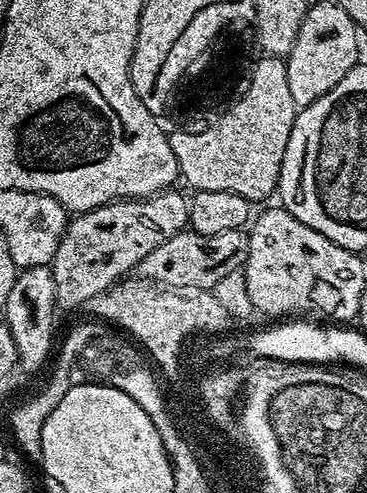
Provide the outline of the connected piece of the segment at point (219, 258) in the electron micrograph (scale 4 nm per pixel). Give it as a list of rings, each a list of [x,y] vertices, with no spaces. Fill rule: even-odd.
[[[184,229],[177,232],[173,237],[169,237],[157,249],[153,249],[148,256],[140,261],[137,271],[144,280],[172,289],[214,289],[217,281],[221,281],[221,277],[229,277],[229,273],[240,270],[243,264],[247,262],[249,245],[243,245],[247,236],[248,232],[243,229],[226,231],[225,233],[213,233],[212,235],[199,235],[196,231]]]

